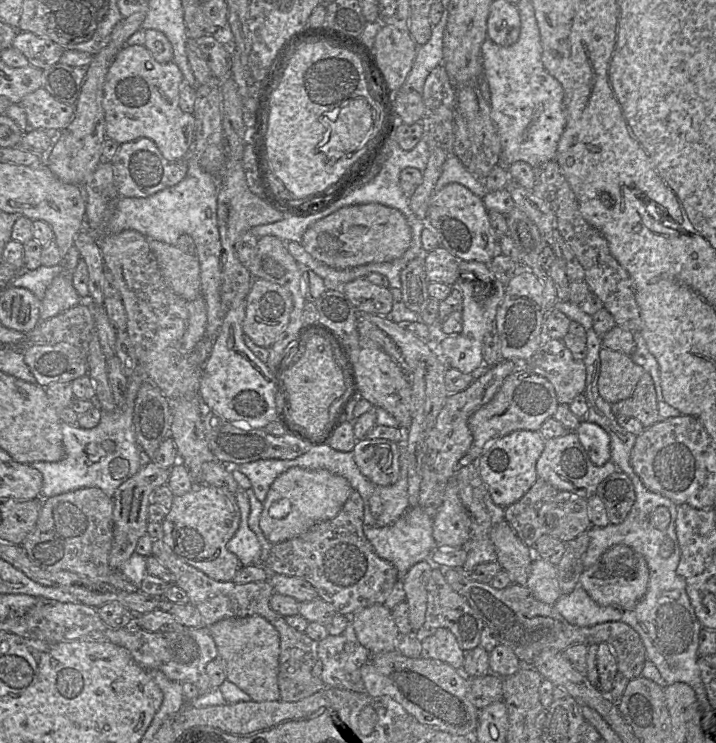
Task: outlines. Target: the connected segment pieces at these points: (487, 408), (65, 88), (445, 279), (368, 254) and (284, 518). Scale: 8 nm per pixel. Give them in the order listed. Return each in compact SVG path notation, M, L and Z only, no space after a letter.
M519 366L504 379L495 396L468 419L473 441L467 461L477 462L492 442L513 431L539 431L542 424L554 415L558 405L551 382Z
M58 62L43 70L44 88L58 101L75 105L79 99L86 68Z
M442 246L424 254L424 266L429 282L453 286L458 278L459 259Z
M366 203L342 207L315 222L304 233L302 246L319 262L347 269L397 259L408 249L411 239L411 228L401 211L379 203Z
M292 467L280 474L270 486L263 502L260 528L265 538L272 544L302 535L313 525L333 519L352 491L354 489L346 478L326 469Z

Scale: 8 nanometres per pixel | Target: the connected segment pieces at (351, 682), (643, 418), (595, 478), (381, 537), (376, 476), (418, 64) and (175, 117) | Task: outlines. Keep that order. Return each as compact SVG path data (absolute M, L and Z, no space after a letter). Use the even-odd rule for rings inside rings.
M349 623L340 635L328 635L318 643L318 659L322 662L321 680L327 687L365 692L361 667L372 653L358 641L353 625ZM346 643L353 643L355 651L346 653Z
M644 372L632 394L624 400L611 404L611 410L615 416L625 415L636 418L644 429L657 423L660 417L651 375Z
M567 431L562 436L546 440L544 450L536 463L536 472L539 478L559 490L572 492L585 499L594 496L598 485L616 471L618 471L618 466L612 460L603 466L594 465L576 431Z
M419 505L409 508L395 523L389 526L371 527L364 524L363 529L376 554L395 566L399 580L402 580L413 565L428 560L437 548L433 538L433 518Z
M388 439L358 440L353 449L356 465L371 482L393 485L399 479L401 446Z
M448 10L442 12L439 22L432 27L430 39L418 46L411 71L400 90L414 90L422 93L429 73L443 61L443 37L448 20Z
M125 45L113 60L104 83L103 109L106 121L106 137L119 144L138 138L149 138L167 160L186 158L194 145L195 117L185 113L179 105L183 75L174 61L159 63L145 45Z

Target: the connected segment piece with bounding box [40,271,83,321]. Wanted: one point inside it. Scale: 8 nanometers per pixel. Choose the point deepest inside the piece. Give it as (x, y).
(60, 295)

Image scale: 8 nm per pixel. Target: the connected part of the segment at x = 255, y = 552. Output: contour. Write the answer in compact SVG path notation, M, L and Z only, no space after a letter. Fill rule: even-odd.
M239 486L234 495L240 509L241 520L236 533L227 543L227 549L239 558L242 567L260 564L261 546L256 534L250 529L248 524L250 502L246 490Z

